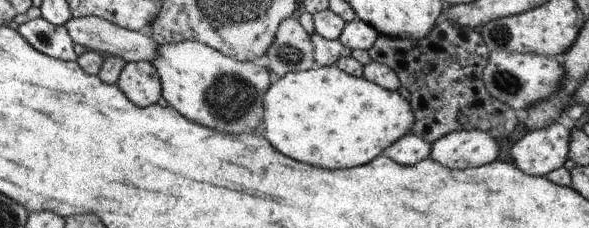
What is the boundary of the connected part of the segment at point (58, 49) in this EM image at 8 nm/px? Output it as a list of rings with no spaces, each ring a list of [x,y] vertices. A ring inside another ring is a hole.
[[[41,16],[19,25],[18,31],[35,50],[43,54],[64,61],[75,61],[78,57],[65,25],[55,26]]]

